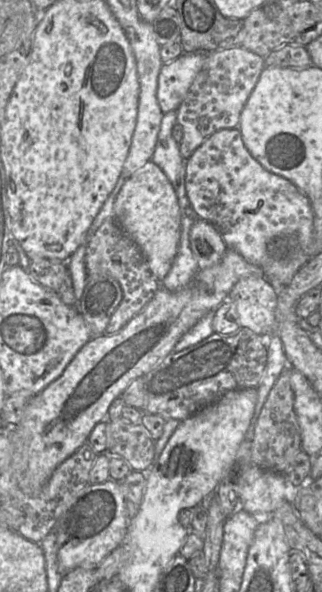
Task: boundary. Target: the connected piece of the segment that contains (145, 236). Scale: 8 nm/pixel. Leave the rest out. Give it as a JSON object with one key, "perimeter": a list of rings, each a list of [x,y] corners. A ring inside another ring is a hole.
{"perimeter":[[[149,160],[125,179],[114,201],[113,218],[139,247],[151,273],[161,282],[170,271],[177,254],[181,215],[174,188],[155,163]]]}

